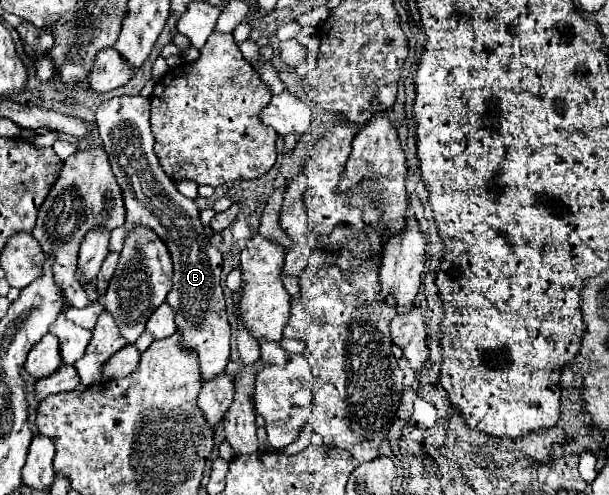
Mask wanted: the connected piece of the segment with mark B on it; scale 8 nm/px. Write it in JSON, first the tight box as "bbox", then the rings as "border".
{"bbox":[96,96,230,382],"border":[[[120,96],[112,98],[108,102],[102,102],[96,110],[96,126],[98,132],[104,140],[104,150],[110,158],[110,166],[120,182],[120,188],[124,192],[124,206],[126,206],[126,224],[120,226],[110,234],[110,252],[120,252],[122,250],[122,240],[124,236],[136,226],[144,224],[152,228],[170,248],[172,262],[174,262],[174,286],[168,292],[166,302],[172,306],[176,318],[176,328],[180,332],[180,348],[194,350],[198,354],[198,366],[200,366],[200,378],[202,382],[212,380],[214,376],[220,376],[226,372],[226,364],[230,358],[230,324],[226,316],[226,304],[224,304],[224,294],[220,286],[220,264],[222,264],[222,254],[220,250],[212,248],[208,242],[208,236],[204,232],[204,224],[200,222],[200,210],[192,198],[182,196],[176,188],[174,182],[168,180],[164,174],[158,156],[154,154],[154,136],[150,130],[150,100],[142,96]]]}

